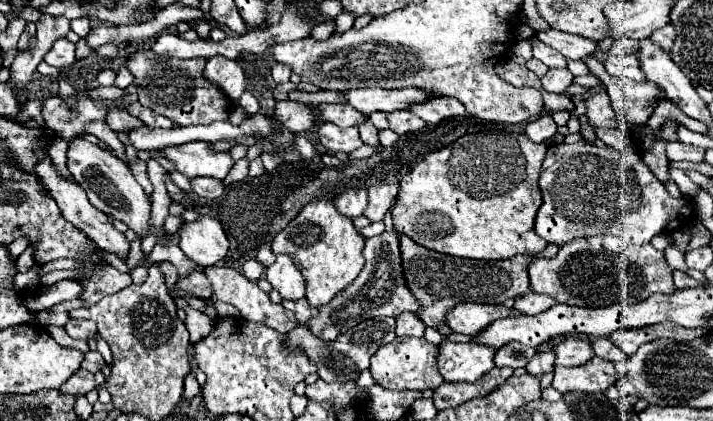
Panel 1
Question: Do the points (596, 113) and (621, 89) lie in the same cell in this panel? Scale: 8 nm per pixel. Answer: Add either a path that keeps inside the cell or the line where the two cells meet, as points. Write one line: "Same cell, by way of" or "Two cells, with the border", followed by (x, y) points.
Two cells, with the border (601, 88), (604, 88), (607, 91), (607, 94), (609, 95), (610, 103), (614, 110), (614, 115), (616, 115), (615, 128)

